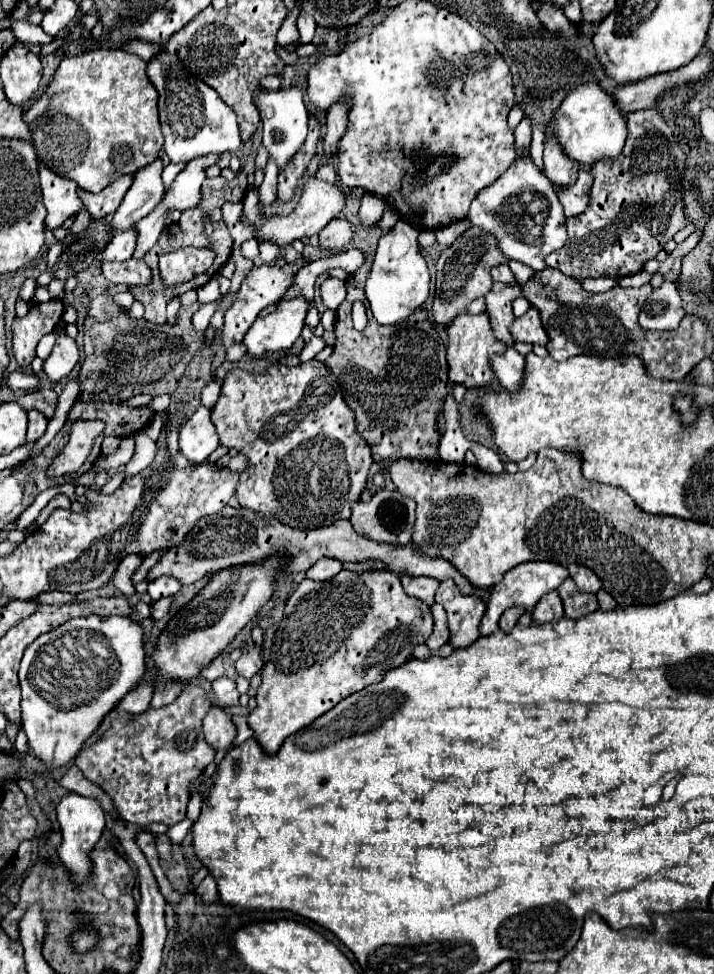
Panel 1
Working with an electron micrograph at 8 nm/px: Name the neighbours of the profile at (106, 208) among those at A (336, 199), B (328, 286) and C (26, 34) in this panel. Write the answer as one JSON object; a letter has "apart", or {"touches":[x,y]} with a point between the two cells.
{"A":"apart","B":"apart","C":"apart"}

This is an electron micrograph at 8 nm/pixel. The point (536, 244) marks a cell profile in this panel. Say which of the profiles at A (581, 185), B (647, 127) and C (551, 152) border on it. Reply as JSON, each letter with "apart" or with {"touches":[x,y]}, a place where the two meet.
{"A":{"touches":[560,202]},"B":{"touches":[561,247]},"C":{"touches":[548,179]}}

